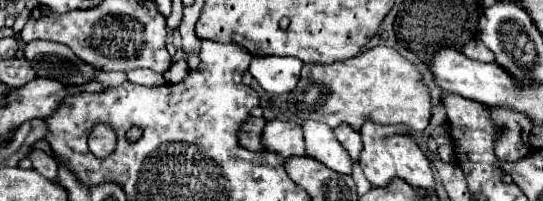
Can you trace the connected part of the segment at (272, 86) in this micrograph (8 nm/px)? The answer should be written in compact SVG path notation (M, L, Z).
M252 58L248 70L268 94L288 94L298 84L302 66L298 58Z

